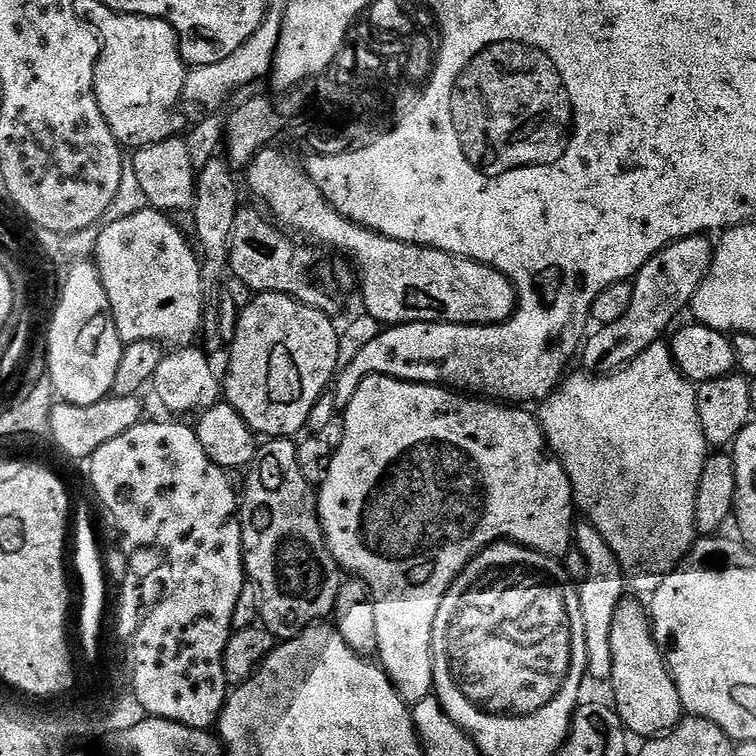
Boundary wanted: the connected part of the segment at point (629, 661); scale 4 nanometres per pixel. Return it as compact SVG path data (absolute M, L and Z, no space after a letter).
M631 598L621 600L614 614L614 626L610 626L610 654L614 654L611 699L625 729L633 737L643 738L659 738L671 732L680 723L685 711L678 686L674 686L674 678L664 663L664 654L656 645L652 622L645 605L643 608Z

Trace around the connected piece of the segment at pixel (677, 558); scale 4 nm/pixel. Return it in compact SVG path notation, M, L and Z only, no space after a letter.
M657 342L648 347L645 352L638 354L626 367L616 372L607 374L583 374L584 376L569 375L560 387L539 405L538 419L540 428L544 431L544 439L555 459L566 470L572 483L572 495L575 503L585 512L587 523L592 524L606 538L610 550L618 558L620 567L624 570L625 577L640 580L644 588L651 589L653 585L668 576L677 564L692 550L692 545L698 539L696 530L696 503L698 502L698 484L702 482L702 470L706 466L710 455L710 445L706 434L702 430L702 418L698 418L698 402L696 401L697 389L691 380L687 380L680 373L676 360L672 356L672 349L667 343Z

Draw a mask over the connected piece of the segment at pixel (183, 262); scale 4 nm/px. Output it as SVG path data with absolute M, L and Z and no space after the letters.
M149 206L100 228L94 263L125 344L150 340L161 346L188 346L204 320L206 301L198 252L171 218Z

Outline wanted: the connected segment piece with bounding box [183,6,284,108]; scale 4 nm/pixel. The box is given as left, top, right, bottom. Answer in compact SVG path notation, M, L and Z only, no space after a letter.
M276 6L269 7L264 21L250 38L230 58L218 62L214 66L198 66L197 68L188 68L188 77L184 80L183 99L189 100L192 104L201 104L204 108L216 108L219 104L224 104L228 96L236 92L236 88L244 88L247 84L252 84L255 80L260 80L269 75L272 71L272 63L276 57L276 47L278 38L282 34L282 22L284 21L283 11Z

